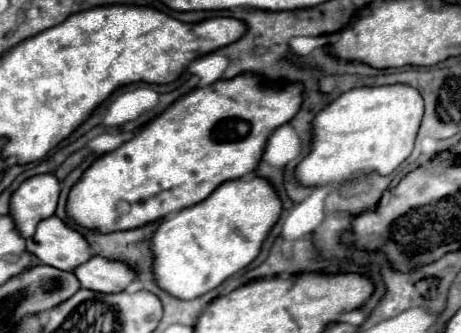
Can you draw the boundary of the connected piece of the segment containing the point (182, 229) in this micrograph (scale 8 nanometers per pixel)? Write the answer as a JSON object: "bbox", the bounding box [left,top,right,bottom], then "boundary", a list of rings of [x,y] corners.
{"bbox":[151,175,283,299],"boundary":[[[251,175],[227,181],[205,201],[169,213],[161,219],[151,239],[155,253],[153,273],[159,287],[177,299],[195,299],[213,291],[259,255],[259,249],[281,217],[281,211],[283,201],[273,185],[259,175]]]}

